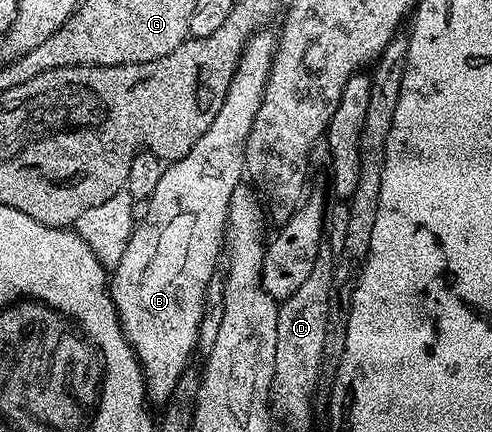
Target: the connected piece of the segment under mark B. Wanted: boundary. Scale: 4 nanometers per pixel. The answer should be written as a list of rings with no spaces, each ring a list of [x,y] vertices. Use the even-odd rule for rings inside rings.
[[[267,31],[251,33],[233,74],[229,94],[225,94],[225,102],[221,102],[221,110],[217,110],[217,118],[213,118],[213,126],[209,126],[209,130],[197,138],[189,154],[180,160],[170,161],[164,167],[161,182],[157,182],[157,190],[153,190],[151,199],[146,201],[147,213],[144,216],[142,213],[135,229],[131,231],[129,242],[109,280],[109,291],[115,303],[115,312],[119,315],[119,325],[137,354],[139,365],[143,367],[143,377],[147,379],[147,395],[154,403],[156,400],[159,406],[167,403],[169,394],[173,394],[173,386],[177,386],[177,378],[181,378],[183,371],[192,363],[191,355],[195,356],[197,352],[202,300],[211,275],[217,271],[218,264],[215,263],[221,260],[229,198],[233,198],[233,190],[245,176],[245,142],[253,130],[257,110],[261,110],[263,87],[271,69],[271,60],[275,56],[277,36],[274,31]]]

